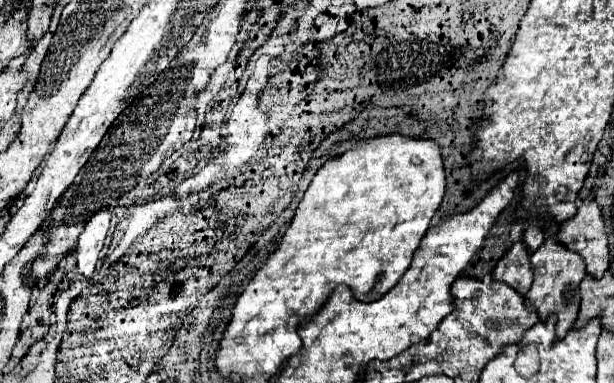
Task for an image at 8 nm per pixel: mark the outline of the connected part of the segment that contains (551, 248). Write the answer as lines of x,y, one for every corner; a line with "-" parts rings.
551,237
531,255
531,269
533,269
535,277
533,277
533,285
531,285
529,293
525,295
525,299
527,299
527,303
531,303
531,307
535,307
541,321
549,315
557,315
555,333
559,335
559,339
563,339
563,335
567,335
567,331
573,327
573,323
579,315
579,301
581,301
579,283
587,275
585,263
579,253
569,251
567,247
557,243
555,237

